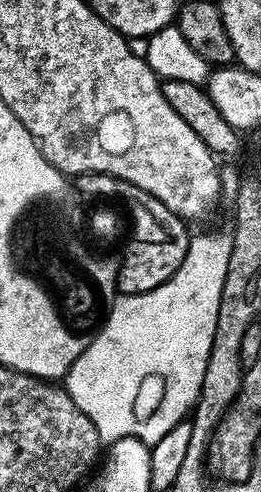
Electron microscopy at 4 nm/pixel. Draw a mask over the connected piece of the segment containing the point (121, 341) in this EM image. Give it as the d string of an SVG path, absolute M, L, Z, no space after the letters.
M198 233L194 238L189 238L186 254L177 271L160 287L156 287L152 291L147 293L127 292L122 295L122 298L111 307L110 314L108 314L109 309L105 314L107 317L106 322L102 325L102 330L91 341L85 342L82 354L74 360L72 367L66 372L64 388L67 395L76 403L76 407L80 407L80 411L96 427L99 442L113 443L122 437L135 437L137 441L142 441L146 446L152 447L160 439L164 439L164 435L168 435L168 431L172 431L172 427L176 427L176 423L187 420L188 414L198 401L200 387L204 383L204 371L208 367L208 355L212 351L212 335L216 335L216 311L220 311L220 291L224 287L224 275L228 271L230 246L231 238L226 235L213 237L210 233Z

